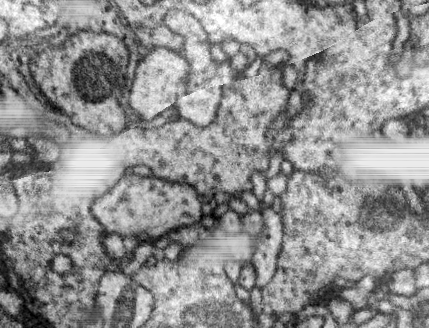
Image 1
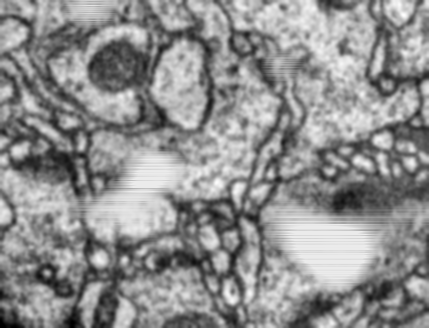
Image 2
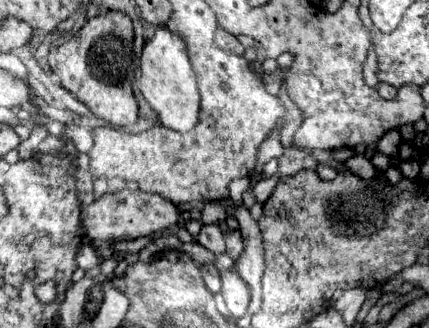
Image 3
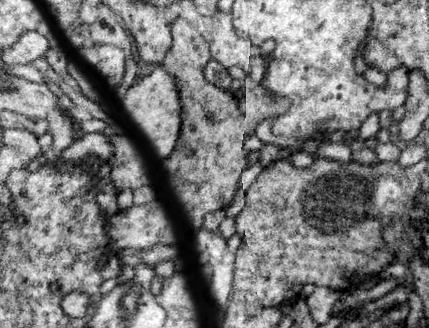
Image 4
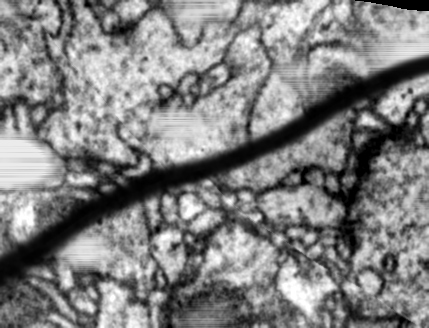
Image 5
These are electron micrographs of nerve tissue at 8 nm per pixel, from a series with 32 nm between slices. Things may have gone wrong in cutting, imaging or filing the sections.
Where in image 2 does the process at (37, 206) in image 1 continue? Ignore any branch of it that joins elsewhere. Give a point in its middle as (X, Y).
(49, 232)

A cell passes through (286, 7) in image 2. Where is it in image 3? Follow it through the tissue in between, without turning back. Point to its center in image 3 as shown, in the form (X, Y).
(344, 110)

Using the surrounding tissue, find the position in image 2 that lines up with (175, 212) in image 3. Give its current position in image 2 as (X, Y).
(173, 212)

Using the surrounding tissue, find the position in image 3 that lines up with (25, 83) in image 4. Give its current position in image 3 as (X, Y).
(6, 74)

